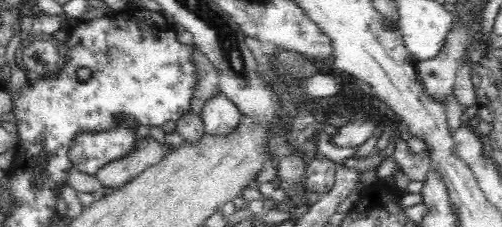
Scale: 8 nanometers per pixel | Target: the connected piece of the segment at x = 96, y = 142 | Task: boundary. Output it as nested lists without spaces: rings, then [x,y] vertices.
[[[122,124],[92,130],[79,128],[69,144],[69,162],[79,172],[94,175],[104,164],[129,152],[135,138],[133,127]]]

